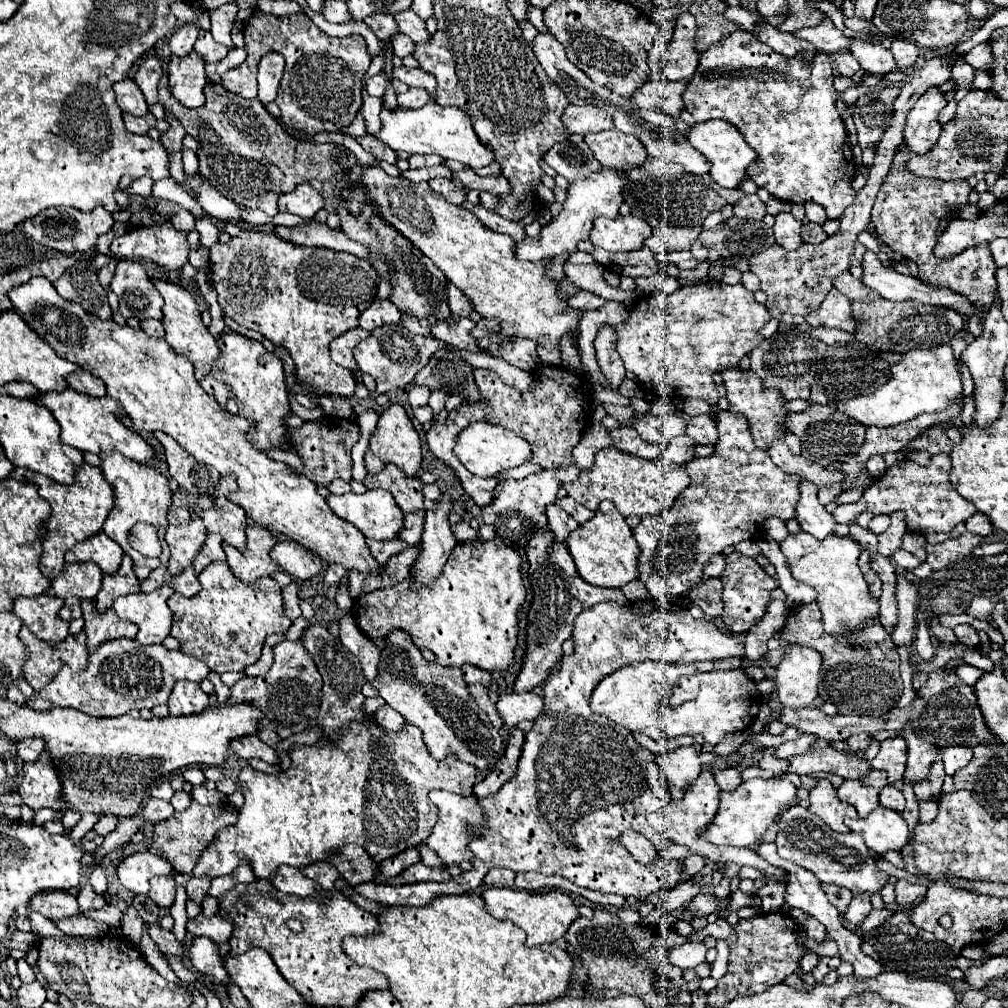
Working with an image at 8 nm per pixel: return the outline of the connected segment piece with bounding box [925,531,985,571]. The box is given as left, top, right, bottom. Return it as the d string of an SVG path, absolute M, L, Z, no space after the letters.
M965 531L957 539L947 539L947 541L937 543L937 545L929 545L927 543L927 547L925 547L927 549L927 563L935 571L945 569L949 563L953 563L957 559L963 559L977 545L983 545L983 543L985 543L985 537L981 537L977 533L971 533L971 531Z

